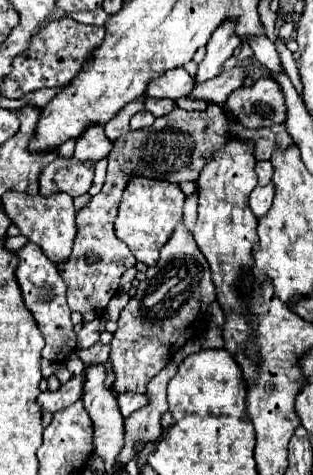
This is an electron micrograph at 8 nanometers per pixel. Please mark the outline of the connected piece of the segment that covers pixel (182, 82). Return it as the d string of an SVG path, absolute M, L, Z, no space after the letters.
M173 68L173 70L167 70L159 80L147 86L147 96L179 100L187 96L193 90L193 86L195 86L195 80L187 74L185 68Z

